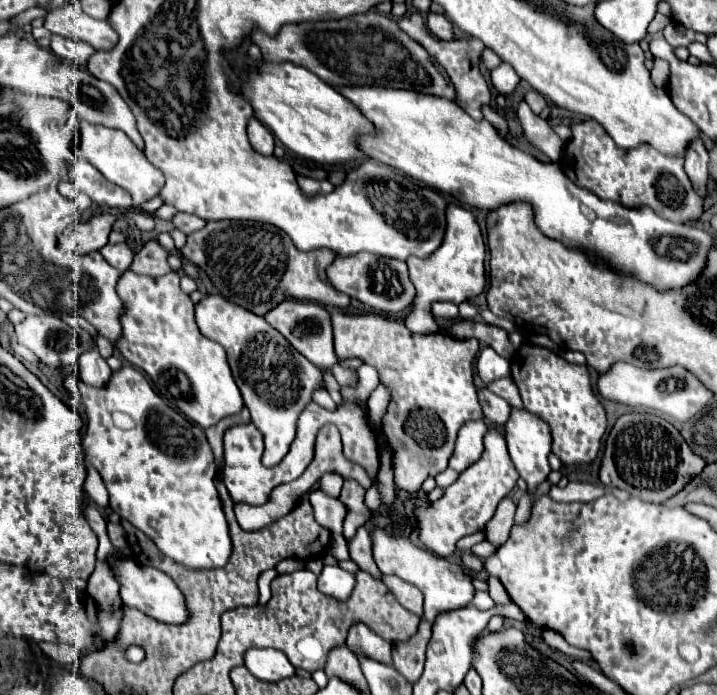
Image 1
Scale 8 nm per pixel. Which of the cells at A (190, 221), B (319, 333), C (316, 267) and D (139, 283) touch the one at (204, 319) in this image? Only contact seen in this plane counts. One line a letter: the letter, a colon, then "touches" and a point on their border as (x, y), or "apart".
A: apart
B: touches (291, 344)
C: touches (240, 305)
D: touches (225, 353)

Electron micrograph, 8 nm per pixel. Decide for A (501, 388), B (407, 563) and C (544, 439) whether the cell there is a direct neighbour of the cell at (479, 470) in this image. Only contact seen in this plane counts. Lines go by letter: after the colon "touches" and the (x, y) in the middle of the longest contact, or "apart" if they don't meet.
A: apart
B: touches (437, 554)
C: touches (508, 452)

